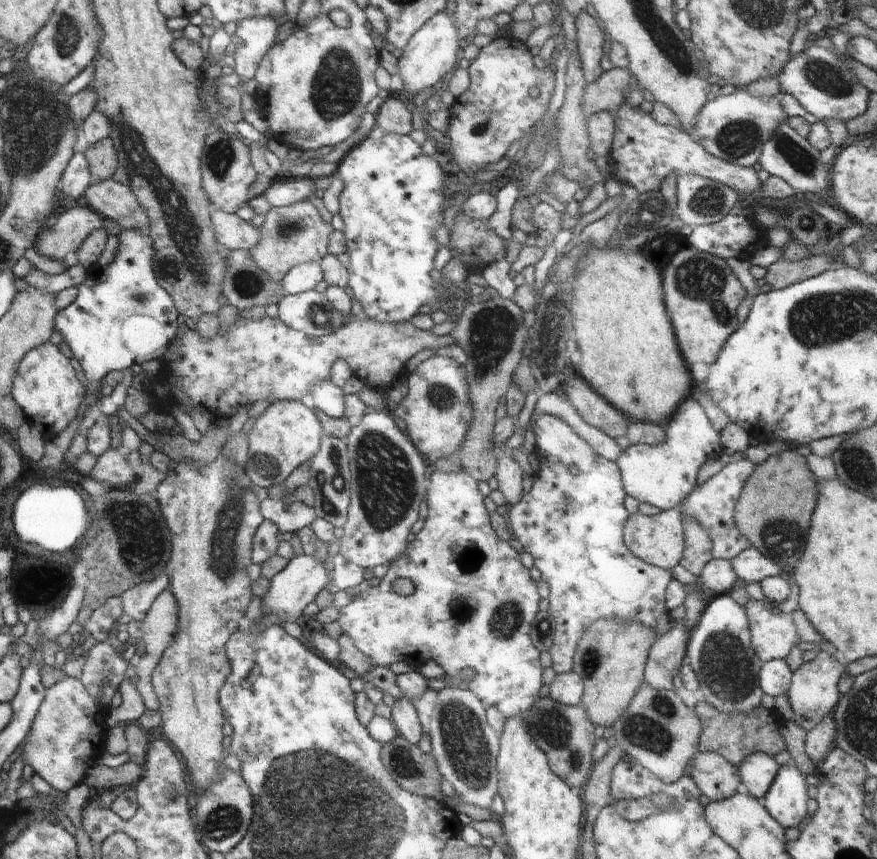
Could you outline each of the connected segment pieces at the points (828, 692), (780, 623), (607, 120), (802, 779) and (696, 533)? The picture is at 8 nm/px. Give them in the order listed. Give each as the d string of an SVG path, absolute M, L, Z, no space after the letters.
M820 650L814 660L802 663L802 666L795 670L791 676L791 683L786 694L788 704L792 708L792 722L801 726L806 732L816 729L824 718L832 712L832 708L839 704L838 680L842 678L844 665L836 662L830 653Z
M752 599L744 607L751 645L762 664L772 659L785 659L792 647L801 645L790 615L770 606L769 602Z
M600 111L588 116L589 146L592 148L595 158L609 156L615 130L618 130L617 120L608 111Z
M794 763L780 766L772 788L761 801L782 826L802 826L810 818L810 802L814 802L810 774L803 773Z
M686 515L684 521L686 548L680 564L694 576L699 576L706 563L713 558L713 544L708 531L703 529L703 524L697 518Z

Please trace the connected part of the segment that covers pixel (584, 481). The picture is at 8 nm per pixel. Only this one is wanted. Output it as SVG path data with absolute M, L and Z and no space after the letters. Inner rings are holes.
M540 414L537 417L536 422L533 423L533 429L537 439L535 452L540 458L540 471L535 475L536 480L534 481L531 490L515 505L511 506L509 513L506 515L506 519L509 529L512 531L513 538L518 540L518 542L522 544L522 548L533 556L533 566L536 566L536 568L540 570L541 580L544 580L549 586L549 611L552 613L557 627L555 628L555 637L553 638L551 647L548 651L553 662L551 667L554 669L555 674L559 675L562 673L569 673L573 670L575 651L578 650L579 642L582 642L582 634L586 632L586 628L588 628L594 620L598 620L598 618L612 618L617 621L636 621L647 627L650 626L650 624L656 624L661 616L670 612L667 607L668 603L666 603L666 592L674 578L671 575L671 571L644 562L629 550L628 545L624 541L623 530L624 525L628 523L629 513L624 507L624 498L626 498L627 492L624 490L623 482L621 481L619 466L614 461L609 461L608 459L597 455L592 447L590 447L590 444L578 437L572 428L558 417ZM571 465L576 466L578 474L572 474L572 472L570 472L570 468L572 468Z

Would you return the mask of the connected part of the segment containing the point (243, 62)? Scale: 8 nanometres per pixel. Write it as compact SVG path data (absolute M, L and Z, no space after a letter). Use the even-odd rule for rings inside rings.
M252 17L246 21L242 21L236 28L235 35L233 36L233 58L234 58L234 72L238 74L241 79L241 85L244 83L253 82L256 72L264 60L264 56L276 44L276 34L280 22L268 17Z

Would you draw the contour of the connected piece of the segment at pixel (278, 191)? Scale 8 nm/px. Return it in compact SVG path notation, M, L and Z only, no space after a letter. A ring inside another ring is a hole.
M275 177L264 196L271 207L287 207L306 199L314 199L312 190L314 184L309 177L302 179Z

